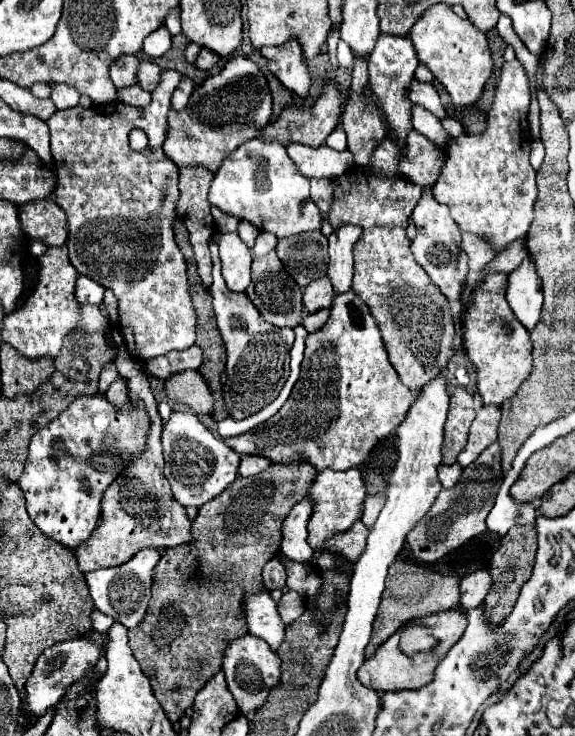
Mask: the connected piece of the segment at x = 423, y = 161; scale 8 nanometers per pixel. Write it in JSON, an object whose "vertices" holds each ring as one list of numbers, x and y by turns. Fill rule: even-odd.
{"vertices":[[417,131,409,133,409,141,405,147,405,161,401,161,401,169,407,179,417,185,429,185,437,181,441,171,441,157,445,157,445,149,437,149,427,137]]}

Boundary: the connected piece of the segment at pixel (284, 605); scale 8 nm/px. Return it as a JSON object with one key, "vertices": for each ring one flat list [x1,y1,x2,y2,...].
{"vertices":[[289,590,282,595,281,601,277,603,277,609,285,625,289,625,293,619,297,619,297,615,305,611,305,601,295,591]]}

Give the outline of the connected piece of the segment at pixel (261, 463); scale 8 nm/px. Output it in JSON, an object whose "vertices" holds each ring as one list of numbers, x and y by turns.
{"vertices":[[241,455,241,477,253,477,265,471,271,465,269,459,257,457,257,455]]}

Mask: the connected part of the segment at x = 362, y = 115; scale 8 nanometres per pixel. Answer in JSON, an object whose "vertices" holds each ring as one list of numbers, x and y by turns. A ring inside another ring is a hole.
{"vertices":[[355,59,349,103,345,105,345,111,341,115,341,125,347,133,347,145,357,165,367,165,369,153,375,149,377,141,381,141,381,137,385,137,387,133,385,123,381,121,381,113,375,109,375,105,367,105,363,101,367,83,367,61]]}

